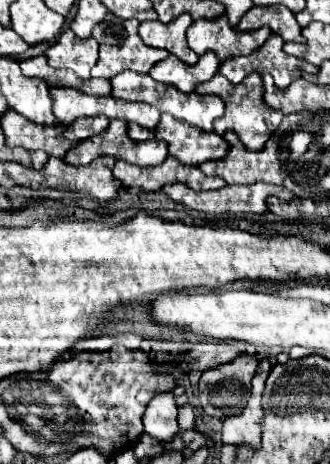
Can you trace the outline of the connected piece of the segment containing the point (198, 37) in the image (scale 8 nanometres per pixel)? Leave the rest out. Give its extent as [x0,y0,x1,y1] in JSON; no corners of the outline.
[188,16,272,62]

